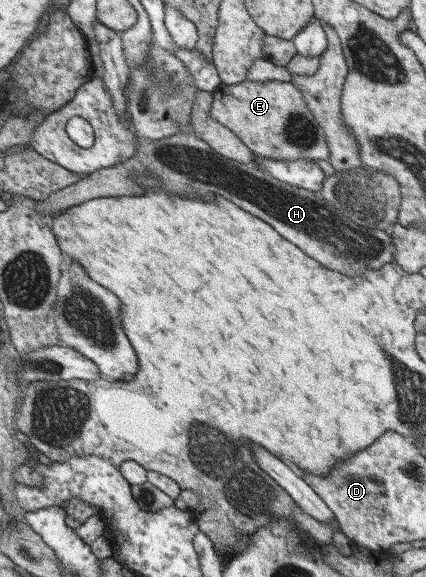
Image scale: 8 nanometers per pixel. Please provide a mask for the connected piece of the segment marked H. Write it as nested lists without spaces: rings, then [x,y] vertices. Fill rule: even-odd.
[[[193,132],[141,142],[134,155],[126,161],[98,169],[71,186],[36,201],[34,210],[54,216],[70,205],[91,198],[136,196],[144,190],[134,178],[148,174],[158,178],[158,184],[164,192],[210,202],[214,200],[214,194],[226,200],[234,200],[234,204],[246,208],[246,212],[250,212],[252,216],[266,220],[266,224],[274,224],[274,228],[278,228],[278,232],[282,232],[286,240],[298,244],[298,248],[302,248],[302,252],[306,252],[308,256],[314,256],[314,260],[322,260],[326,268],[338,268],[338,272],[360,275],[366,269],[378,269],[380,265],[393,261],[394,246],[391,237],[382,229],[367,229],[352,222],[338,208],[323,201],[318,192],[280,182],[252,163],[242,164],[220,156]]]

